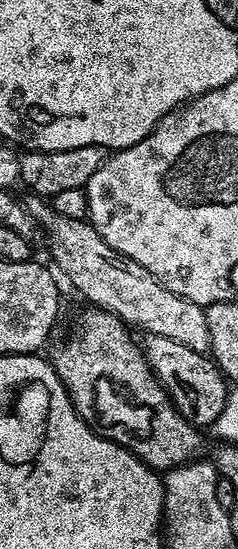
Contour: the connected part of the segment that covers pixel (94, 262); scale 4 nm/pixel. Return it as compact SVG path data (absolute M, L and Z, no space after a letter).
M30 197L24 206L41 234L42 231L46 234L50 255L54 258L53 266L66 274L67 281L87 299L87 304L119 315L122 322L131 328L143 327L143 332L172 337L172 341L180 341L188 345L188 349L209 352L210 334L203 308L169 291L158 282L158 278L148 273L148 269L136 265L136 261L116 253L116 249L112 249L112 245L108 245L108 241L104 241L104 237L100 237L98 230L86 219L60 217L60 213L56 213L42 197Z

